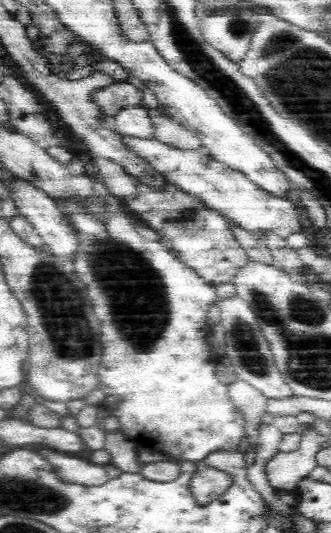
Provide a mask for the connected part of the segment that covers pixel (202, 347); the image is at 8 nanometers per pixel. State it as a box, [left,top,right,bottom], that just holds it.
[53,191,246,506]

